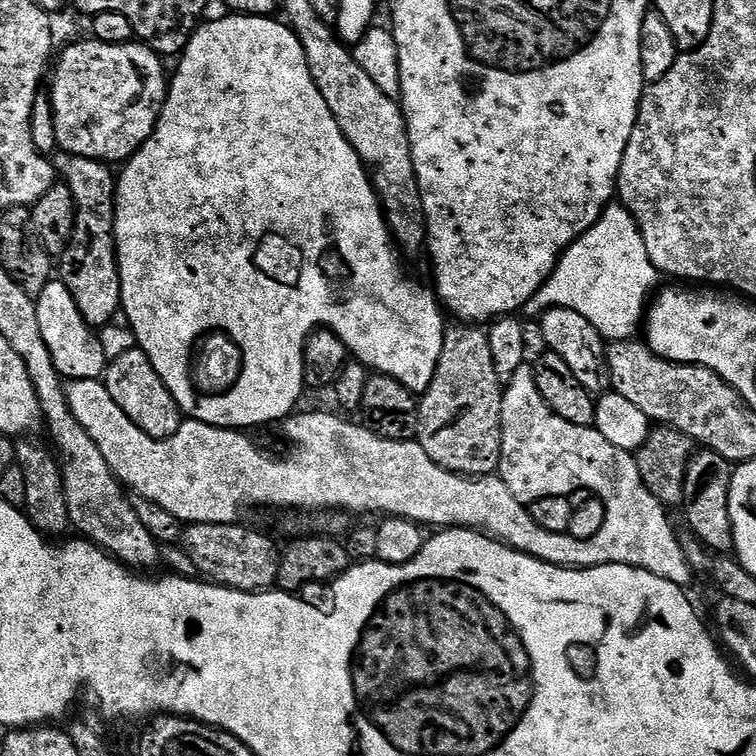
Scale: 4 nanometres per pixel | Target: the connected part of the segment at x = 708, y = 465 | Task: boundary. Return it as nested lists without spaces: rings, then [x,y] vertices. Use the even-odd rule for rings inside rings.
[[[701,447],[693,451],[684,479],[682,511],[688,519],[688,528],[692,531],[689,533],[699,540],[705,549],[716,554],[728,554],[733,551],[734,534],[730,522],[730,486],[733,471],[733,461],[722,458],[722,454]]]

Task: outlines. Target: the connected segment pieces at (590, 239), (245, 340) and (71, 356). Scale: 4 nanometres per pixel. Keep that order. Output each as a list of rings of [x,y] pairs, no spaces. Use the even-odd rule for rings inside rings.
[[[613,202],[598,222],[562,253],[550,278],[525,302],[522,312],[536,318],[549,308],[569,308],[582,314],[605,341],[631,340],[645,319],[650,297],[657,291],[656,279],[656,267],[646,254],[646,242],[635,218],[623,204]]]
[[[224,14],[221,20],[212,20],[209,24],[204,22],[197,27],[179,57],[180,65],[176,68],[176,76],[174,72],[171,77],[168,96],[154,126],[154,134],[150,134],[148,141],[126,161],[124,173],[119,173],[116,182],[116,261],[120,271],[123,319],[135,334],[139,348],[146,358],[150,358],[150,366],[158,370],[158,378],[166,382],[166,390],[170,390],[174,402],[178,402],[181,413],[215,428],[252,430],[248,428],[272,424],[275,420],[280,422],[293,415],[297,407],[295,404],[300,400],[300,391],[306,388],[304,344],[308,335],[317,328],[331,330],[365,369],[402,382],[402,386],[414,394],[422,394],[428,389],[434,378],[434,370],[438,370],[438,358],[442,358],[446,331],[442,305],[429,285],[428,288],[424,284],[416,285],[404,273],[400,265],[401,253],[393,241],[392,231],[388,229],[372,179],[368,177],[368,169],[358,158],[354,146],[346,142],[334,114],[330,114],[330,106],[326,106],[326,98],[318,94],[302,42],[287,23],[277,20],[272,16]],[[213,326],[234,330],[236,340],[244,344],[244,380],[236,384],[236,392],[232,392],[232,396],[220,396],[220,400],[200,400],[196,404],[196,396],[192,396],[192,388],[188,388],[188,343],[192,336],[196,336],[198,329]]]
[[[58,278],[48,281],[39,296],[35,297],[38,310],[38,327],[42,329],[42,339],[46,342],[46,350],[50,350],[50,358],[54,358],[54,366],[65,381],[99,380],[108,367],[106,354],[102,354],[102,342],[99,335],[78,314],[78,306],[74,303],[74,294],[66,290],[66,286]]]

